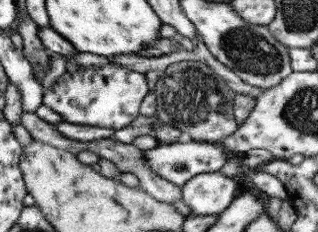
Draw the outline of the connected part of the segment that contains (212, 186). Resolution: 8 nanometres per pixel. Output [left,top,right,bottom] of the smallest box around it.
[181,171,236,215]

